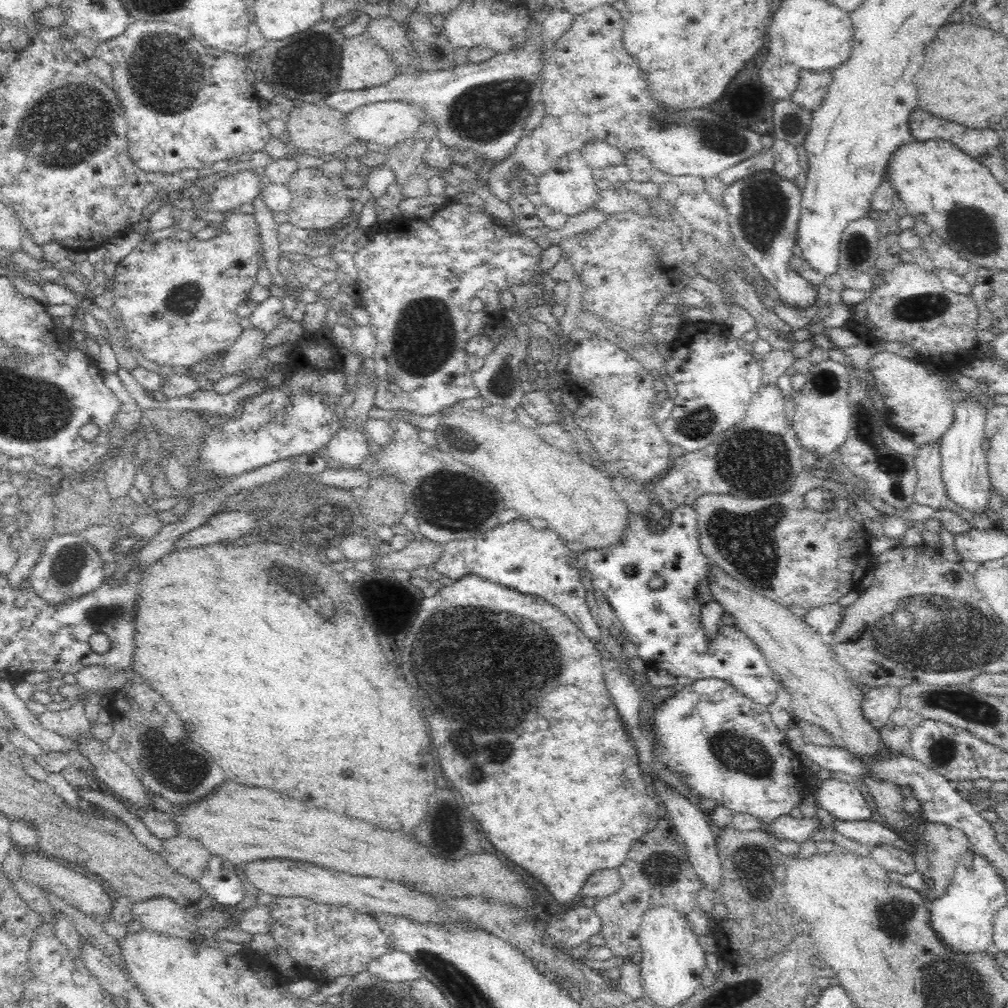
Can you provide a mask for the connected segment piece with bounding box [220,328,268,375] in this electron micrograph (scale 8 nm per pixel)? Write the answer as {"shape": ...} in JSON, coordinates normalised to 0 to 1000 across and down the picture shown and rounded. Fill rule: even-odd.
{"shape":[[[242,325],[234,339],[220,349],[218,361],[223,372],[239,371],[261,349],[261,339],[266,329]]]}

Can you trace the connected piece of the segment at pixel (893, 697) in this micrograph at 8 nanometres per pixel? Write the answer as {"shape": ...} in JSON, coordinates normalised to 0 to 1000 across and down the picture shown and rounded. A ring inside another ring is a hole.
{"shape":[[[877,681],[873,683],[858,684],[855,696],[855,707],[864,716],[866,722],[872,724],[882,717],[887,704],[894,702],[893,683]]]}

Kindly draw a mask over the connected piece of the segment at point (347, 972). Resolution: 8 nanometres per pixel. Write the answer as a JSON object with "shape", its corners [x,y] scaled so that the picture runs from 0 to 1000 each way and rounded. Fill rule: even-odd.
{"shape":[[[274,890],[268,897],[270,917],[266,927],[272,931],[275,938],[284,940],[293,954],[308,960],[310,966],[317,964],[317,968],[326,970],[327,974],[334,968],[349,968],[363,963],[365,956],[391,941],[389,934],[373,916],[369,908],[355,905],[341,898],[315,897],[302,890]]]}

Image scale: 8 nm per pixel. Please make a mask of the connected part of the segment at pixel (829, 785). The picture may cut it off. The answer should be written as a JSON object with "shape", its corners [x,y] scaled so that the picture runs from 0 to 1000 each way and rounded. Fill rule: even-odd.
{"shape":[[[824,770],[813,776],[810,794],[813,802],[834,814],[862,813],[866,797],[851,781]]]}

